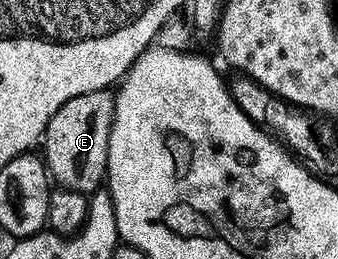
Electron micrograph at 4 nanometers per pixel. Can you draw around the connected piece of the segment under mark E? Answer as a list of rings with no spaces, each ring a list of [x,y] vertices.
[[[109,90],[79,94],[63,102],[63,106],[59,106],[59,110],[55,110],[53,117],[45,124],[43,159],[48,175],[62,189],[92,194],[102,187],[107,176],[105,163],[109,153],[114,99],[114,93]]]

